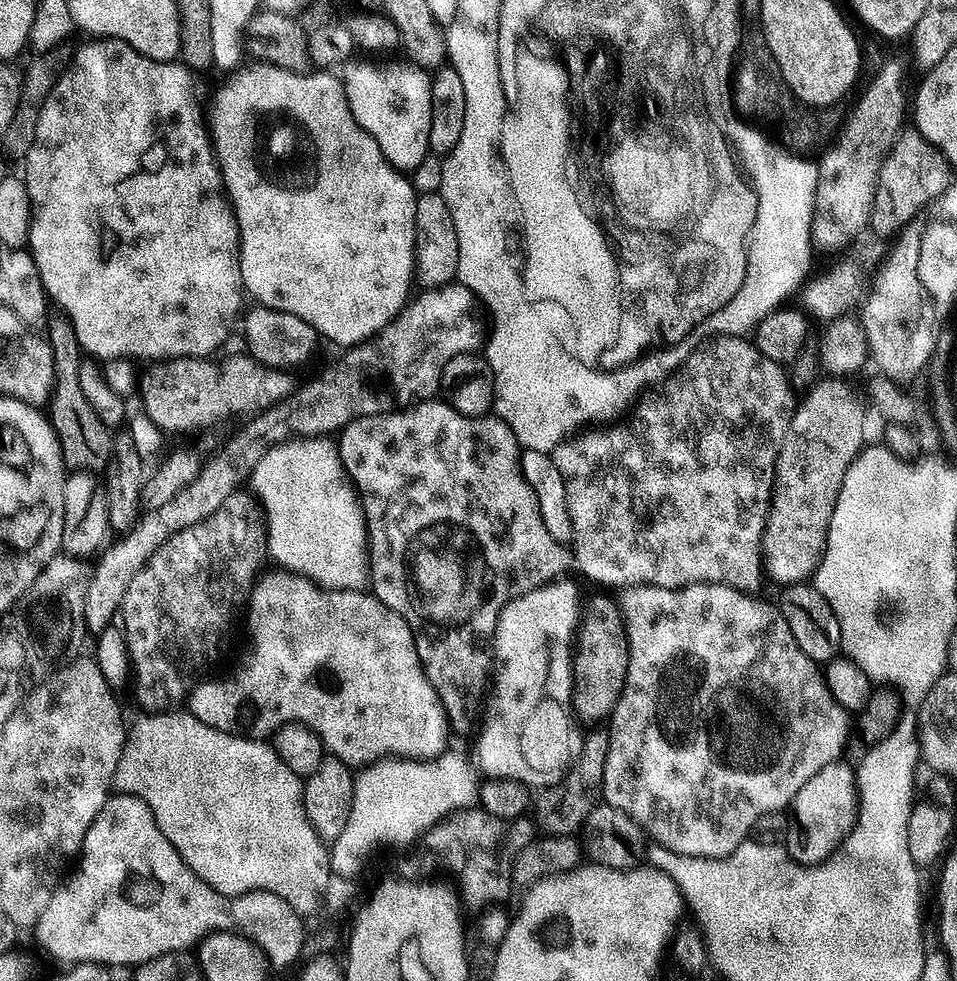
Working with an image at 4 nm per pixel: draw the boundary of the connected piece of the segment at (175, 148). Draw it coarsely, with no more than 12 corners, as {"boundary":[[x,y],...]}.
{"boundary":[[75,49],[27,247],[97,361],[211,357],[246,293],[193,73]]}

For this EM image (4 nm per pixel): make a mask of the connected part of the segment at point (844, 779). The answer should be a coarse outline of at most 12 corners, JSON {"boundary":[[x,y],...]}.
{"boundary":[[828,764],[790,805],[801,865],[823,862],[860,813],[853,765]]}

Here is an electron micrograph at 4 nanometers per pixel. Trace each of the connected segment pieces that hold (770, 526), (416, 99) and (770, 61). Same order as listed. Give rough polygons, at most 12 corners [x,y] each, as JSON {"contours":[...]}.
{"contours":[[[817,379],[776,459],[762,564],[815,573],[864,404]],[[357,59],[342,83],[356,127],[413,170],[430,154],[432,76]],[[743,33],[735,111],[807,153],[820,112],[784,83],[763,35]]]}

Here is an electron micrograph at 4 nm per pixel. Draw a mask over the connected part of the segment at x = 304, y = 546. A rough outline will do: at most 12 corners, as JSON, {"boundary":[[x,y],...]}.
{"boundary":[[335,439],[276,444],[250,484],[268,554],[334,592],[370,584]]}

